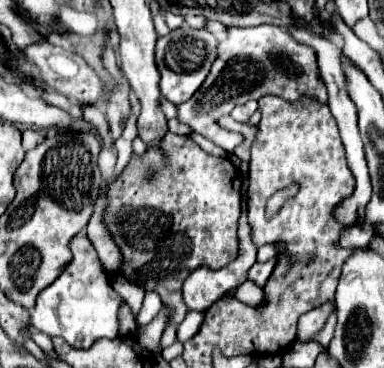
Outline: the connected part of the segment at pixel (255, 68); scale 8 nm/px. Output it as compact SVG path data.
M259 25L227 29L227 39L219 43L219 57L213 63L213 69L201 89L179 107L177 119L193 127L193 131L201 133L227 153L231 153L243 137L221 129L217 119L227 115L233 107L247 103L249 99L259 99L263 95L277 95L285 101L297 101L299 97L313 97L321 103L327 103L327 87L319 77L317 55L309 45L303 45L291 37L289 31L273 25Z

